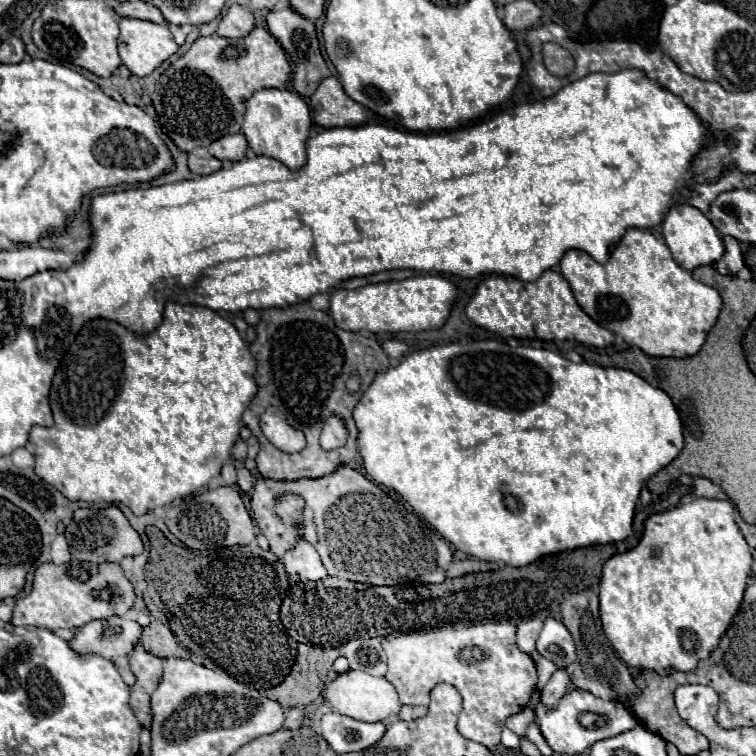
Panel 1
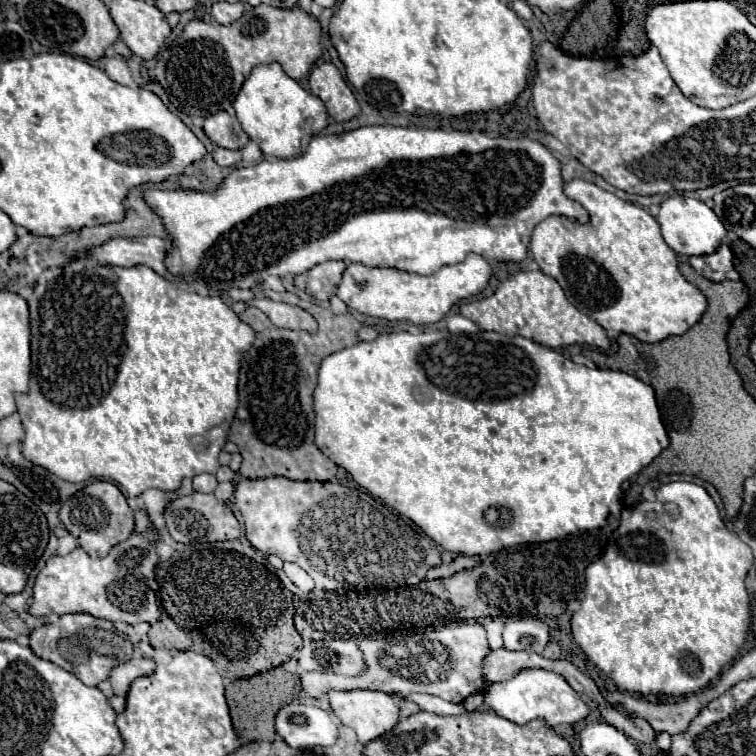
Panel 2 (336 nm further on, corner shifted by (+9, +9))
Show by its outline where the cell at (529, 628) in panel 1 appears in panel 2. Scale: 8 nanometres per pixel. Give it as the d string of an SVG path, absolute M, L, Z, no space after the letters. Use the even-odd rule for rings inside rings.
M487 617L487 619L479 621L479 623L483 625L483 629L485 629L485 633L487 633L489 647L491 647L491 649L499 649L499 647L503 647L503 639L501 639L503 623L497 621L497 619L491 619L491 617Z

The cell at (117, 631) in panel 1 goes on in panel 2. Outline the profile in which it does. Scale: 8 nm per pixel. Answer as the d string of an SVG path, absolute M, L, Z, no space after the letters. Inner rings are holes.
M87 613L61 615L57 621L33 629L29 637L29 647L37 657L59 665L69 673L75 673L89 687L95 687L99 681L105 681L111 669L129 661L133 653L131 641L121 635L111 621L95 619Z

